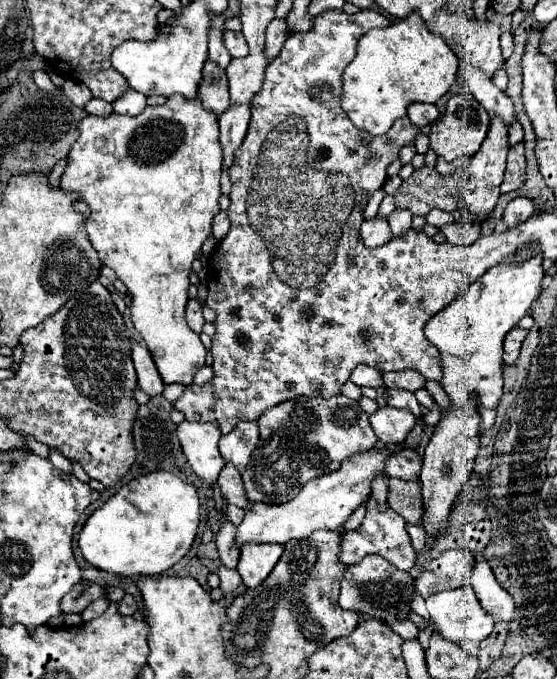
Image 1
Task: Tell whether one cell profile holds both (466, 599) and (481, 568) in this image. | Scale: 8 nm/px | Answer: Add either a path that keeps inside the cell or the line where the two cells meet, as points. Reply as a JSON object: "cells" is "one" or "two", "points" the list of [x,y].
{"cells":"two","points":[[470,582],[473,586],[473,589],[475,590],[475,593],[477,594],[478,599]]}

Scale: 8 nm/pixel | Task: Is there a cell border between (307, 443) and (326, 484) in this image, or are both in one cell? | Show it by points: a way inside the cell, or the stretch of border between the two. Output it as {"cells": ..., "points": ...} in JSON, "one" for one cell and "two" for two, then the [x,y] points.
{"cells":"two","points":[[290,500],[294,499],[309,481],[321,477],[321,475],[329,474],[331,471],[336,471],[343,461],[350,459],[356,454]]}

